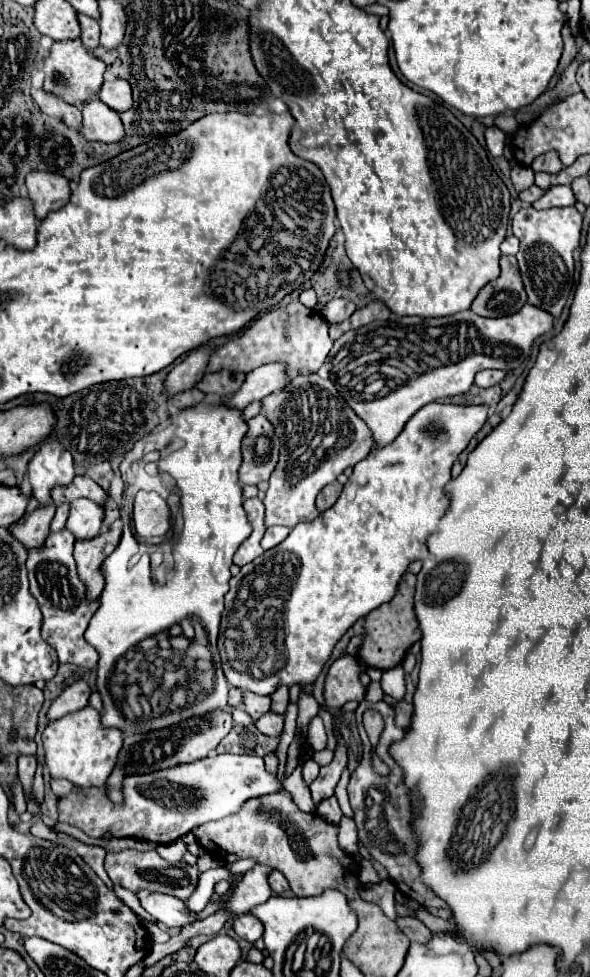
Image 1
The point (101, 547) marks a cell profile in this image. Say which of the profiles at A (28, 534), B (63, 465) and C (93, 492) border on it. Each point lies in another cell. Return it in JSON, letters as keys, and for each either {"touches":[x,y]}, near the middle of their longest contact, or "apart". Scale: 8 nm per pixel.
{"A":"apart","B":"apart","C":"apart"}

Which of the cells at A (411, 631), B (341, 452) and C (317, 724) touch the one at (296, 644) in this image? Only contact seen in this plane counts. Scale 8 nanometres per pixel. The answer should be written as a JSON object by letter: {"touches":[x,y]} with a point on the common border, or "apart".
{"A":{"touches":[391,599]},"B":{"touches":[307,521]},"C":"apart"}

